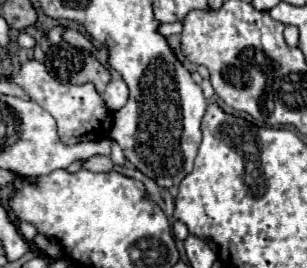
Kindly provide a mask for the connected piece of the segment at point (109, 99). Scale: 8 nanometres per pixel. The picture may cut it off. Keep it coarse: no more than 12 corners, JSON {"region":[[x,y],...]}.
{"region":[[122,78],[106,86],[102,98],[112,112],[128,100]]}

